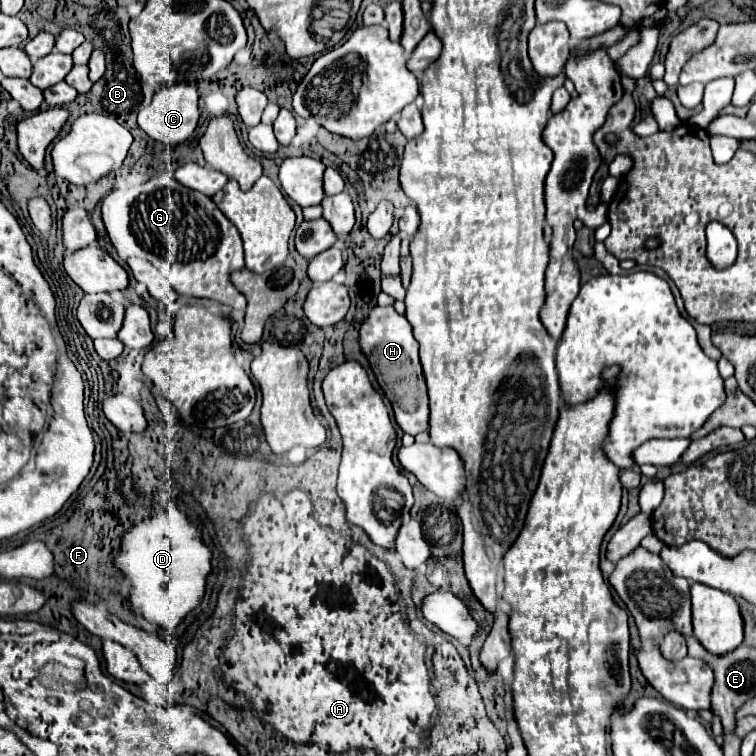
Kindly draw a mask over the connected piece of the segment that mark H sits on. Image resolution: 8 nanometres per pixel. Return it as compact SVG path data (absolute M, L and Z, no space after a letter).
M375 306L359 330L359 342L369 358L371 368L375 370L377 382L383 384L383 392L389 398L399 428L411 436L429 430L429 398L419 364L417 342L411 334L411 324L405 316L399 316L393 306L379 308Z

